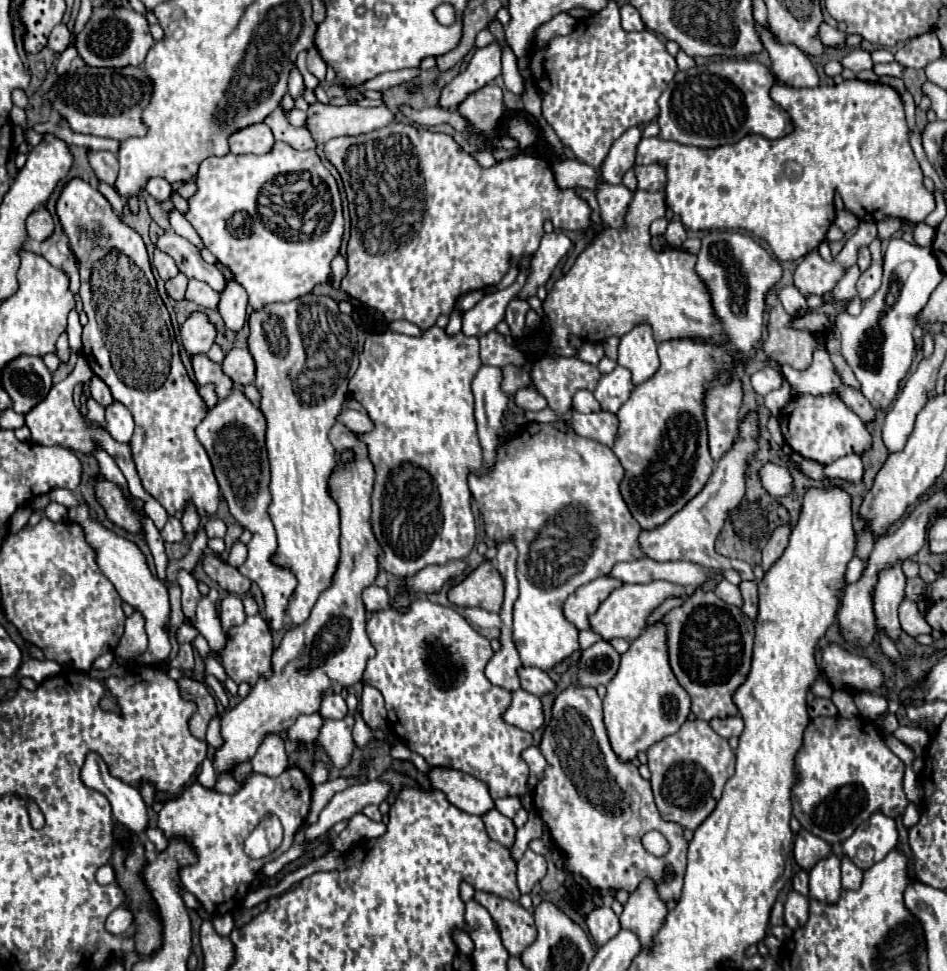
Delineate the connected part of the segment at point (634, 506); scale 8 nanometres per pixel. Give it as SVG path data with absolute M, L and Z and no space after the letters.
M719 230L701 240L695 270L711 294L725 342L701 342L697 338L661 342L659 370L645 384L639 384L617 412L619 434L613 452L627 470L621 494L643 530L665 524L709 480L715 462L707 446L705 394L721 376L735 378L737 360L745 364L753 360L767 310L765 296L783 276L781 264L751 236Z

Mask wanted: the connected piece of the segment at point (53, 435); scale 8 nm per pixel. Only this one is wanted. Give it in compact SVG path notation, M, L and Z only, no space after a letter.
M79 356L77 364L75 364L75 370L73 370L63 382L53 384L53 388L49 390L49 394L45 396L45 400L41 400L37 406L33 406L33 408L25 414L25 424L29 426L31 436L33 436L31 440L33 440L35 444L43 444L43 446L55 446L55 444L59 444L59 446L67 446L67 448L71 448L71 450L75 450L75 452L87 452L87 454L93 452L95 444L101 444L101 446L115 458L117 466L121 468L121 472L123 472L123 476L125 476L125 480L127 480L127 484L129 484L131 496L143 502L145 514L153 520L153 524L157 526L157 530L161 530L161 528L165 526L165 522L169 520L169 514L167 514L165 508L143 488L141 478L137 476L137 470L135 470L135 464L133 464L129 446L115 442L105 430L101 430L99 426L87 422L87 420L79 414L79 408L75 406L75 402L73 402L73 398L71 398L75 384L77 384L77 382L85 382L85 380L89 380L91 376L93 376L93 372L91 372L87 360L85 360L83 356Z

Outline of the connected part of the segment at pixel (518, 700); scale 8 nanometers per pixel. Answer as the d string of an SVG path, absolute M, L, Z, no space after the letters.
M517 690L511 694L511 704L503 712L503 722L513 724L525 732L535 732L543 724L543 708L539 696Z

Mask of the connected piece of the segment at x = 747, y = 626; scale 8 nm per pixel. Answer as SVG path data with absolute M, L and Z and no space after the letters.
M697 588L679 608L667 612L663 620L669 622L669 662L679 684L691 696L691 712L699 720L737 716L731 696L751 668L753 620L741 608L725 604L715 592L705 592L703 588Z

